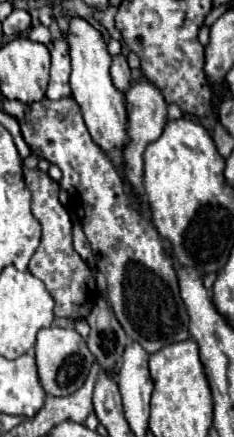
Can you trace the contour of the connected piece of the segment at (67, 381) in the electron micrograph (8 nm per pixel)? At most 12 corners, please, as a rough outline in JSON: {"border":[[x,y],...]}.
{"border":[[41,328],[35,344],[39,382],[69,396],[93,364],[75,328]]}

